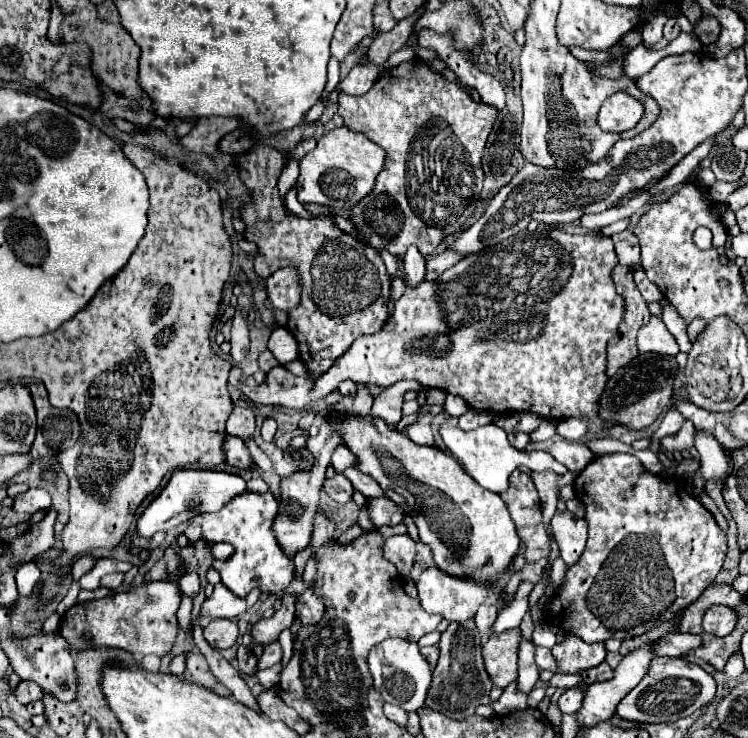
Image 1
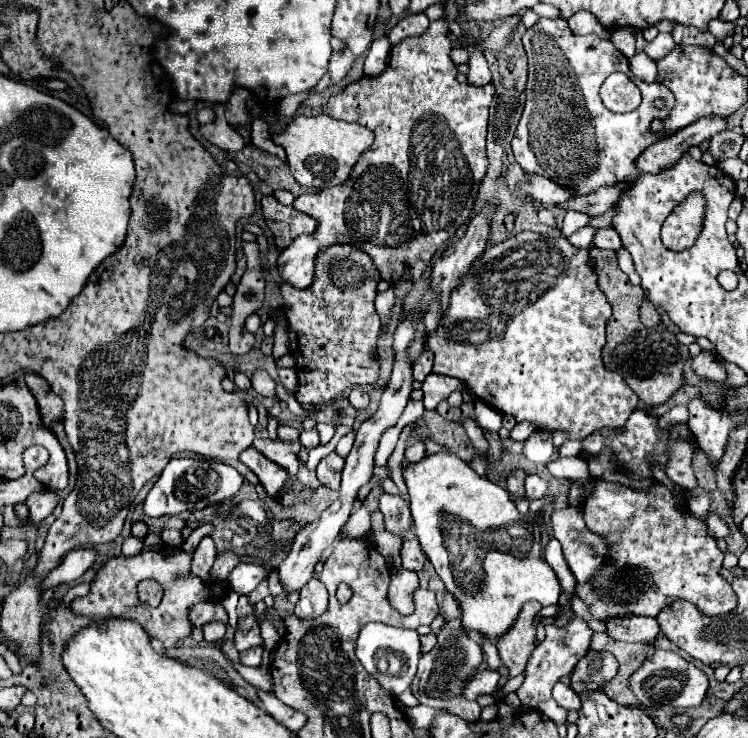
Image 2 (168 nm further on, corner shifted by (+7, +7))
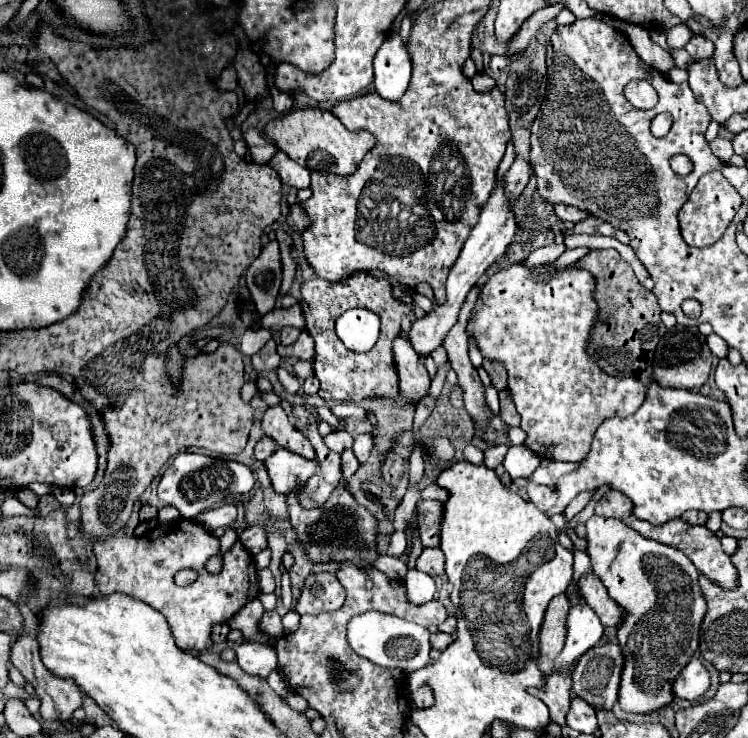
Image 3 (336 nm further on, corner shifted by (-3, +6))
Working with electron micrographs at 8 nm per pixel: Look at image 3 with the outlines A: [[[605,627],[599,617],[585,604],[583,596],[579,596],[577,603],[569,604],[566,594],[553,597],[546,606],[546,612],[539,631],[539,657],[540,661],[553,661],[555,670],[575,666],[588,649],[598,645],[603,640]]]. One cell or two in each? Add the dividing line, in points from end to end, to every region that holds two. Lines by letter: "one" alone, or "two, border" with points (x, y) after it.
A: two, border (571, 604), (565, 616), (564, 643), (553, 661)

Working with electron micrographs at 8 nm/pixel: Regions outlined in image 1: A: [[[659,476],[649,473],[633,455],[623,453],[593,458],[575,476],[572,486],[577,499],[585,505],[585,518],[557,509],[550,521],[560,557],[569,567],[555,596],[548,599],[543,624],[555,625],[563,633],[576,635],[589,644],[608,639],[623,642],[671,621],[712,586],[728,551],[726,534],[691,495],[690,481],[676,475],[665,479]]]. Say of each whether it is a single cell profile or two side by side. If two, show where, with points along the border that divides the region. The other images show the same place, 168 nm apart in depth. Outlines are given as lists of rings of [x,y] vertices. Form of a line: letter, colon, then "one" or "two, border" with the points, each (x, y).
A: two, border (583, 520), (587, 526), (587, 539), (580, 556), (569, 566)

